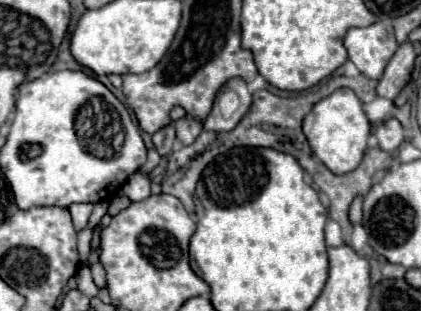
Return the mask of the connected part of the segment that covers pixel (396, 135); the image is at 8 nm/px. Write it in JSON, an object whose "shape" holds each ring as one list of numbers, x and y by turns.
{"shape":[[386,120,378,130,376,130,376,138,378,138,378,146,386,152,396,150,402,142,404,142,404,130,400,126,398,120]]}

